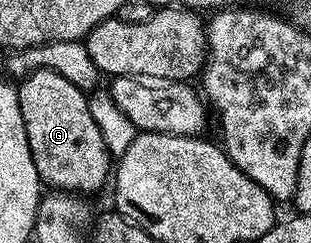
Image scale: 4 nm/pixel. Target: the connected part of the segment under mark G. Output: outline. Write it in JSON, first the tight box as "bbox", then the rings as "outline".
{"bbox":[17,69,111,195],"outline":[[[36,69],[33,73],[29,74],[28,77],[24,78],[17,85],[17,94],[19,95],[19,111],[23,111],[23,127],[27,127],[27,143],[31,147],[31,159],[35,159],[35,171],[42,179],[42,182],[50,190],[53,191],[64,191],[67,193],[75,193],[78,195],[90,195],[96,189],[101,189],[105,185],[105,180],[110,180],[111,177],[111,154],[107,149],[106,143],[103,141],[103,134],[99,131],[99,126],[91,117],[91,111],[88,110],[89,98],[79,88],[75,87],[75,83],[71,83],[67,79],[63,79],[63,75],[59,75],[55,71],[50,69]]]}

